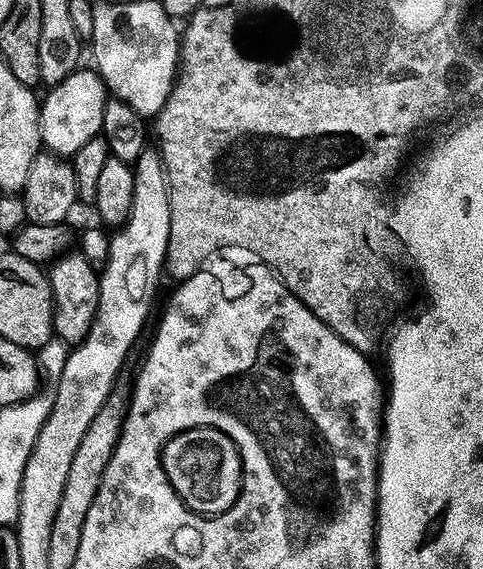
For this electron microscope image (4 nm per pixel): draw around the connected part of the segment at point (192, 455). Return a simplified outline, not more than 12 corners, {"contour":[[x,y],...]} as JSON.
{"contour":[[215,427],[162,446],[162,468],[198,515],[242,492],[238,447]]}

